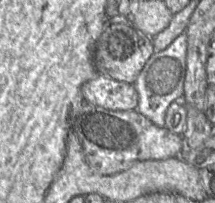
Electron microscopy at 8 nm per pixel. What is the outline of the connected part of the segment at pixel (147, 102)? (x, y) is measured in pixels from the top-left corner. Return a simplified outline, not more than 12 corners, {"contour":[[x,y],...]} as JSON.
{"contour":[[187,34],[154,52],[133,83],[160,128],[183,98]]}

